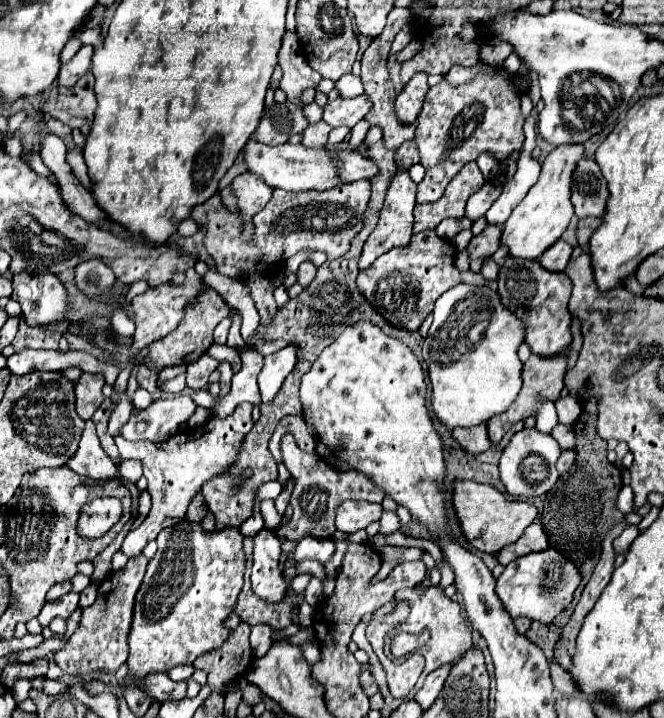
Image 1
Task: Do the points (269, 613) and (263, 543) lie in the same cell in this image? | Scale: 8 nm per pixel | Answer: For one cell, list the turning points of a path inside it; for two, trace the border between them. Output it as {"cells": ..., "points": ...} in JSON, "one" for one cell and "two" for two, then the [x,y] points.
{"cells":"two","points":[[253,537],[252,592],[259,599],[272,604],[282,603],[288,596]]}

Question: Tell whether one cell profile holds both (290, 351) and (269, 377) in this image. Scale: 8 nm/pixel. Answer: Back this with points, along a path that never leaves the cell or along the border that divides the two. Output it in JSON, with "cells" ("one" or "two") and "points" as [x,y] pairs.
{"cells":"one","points":[[278,364]]}

